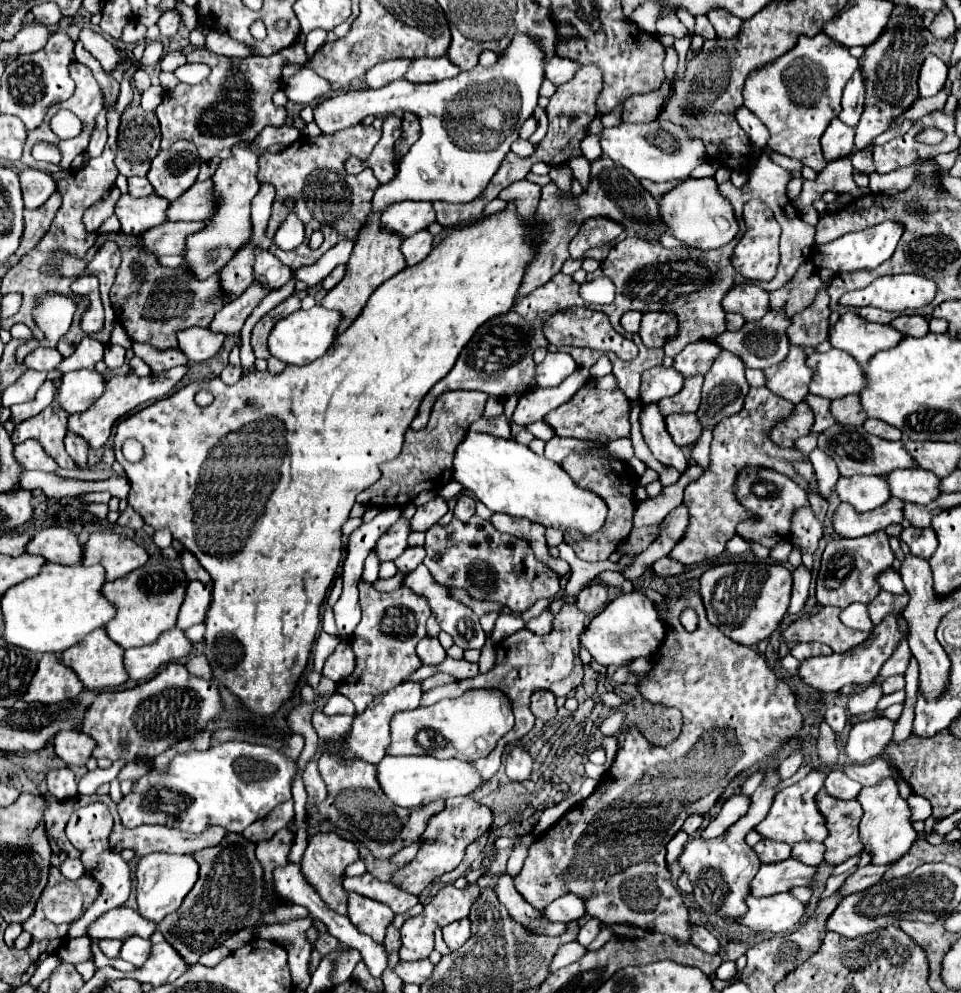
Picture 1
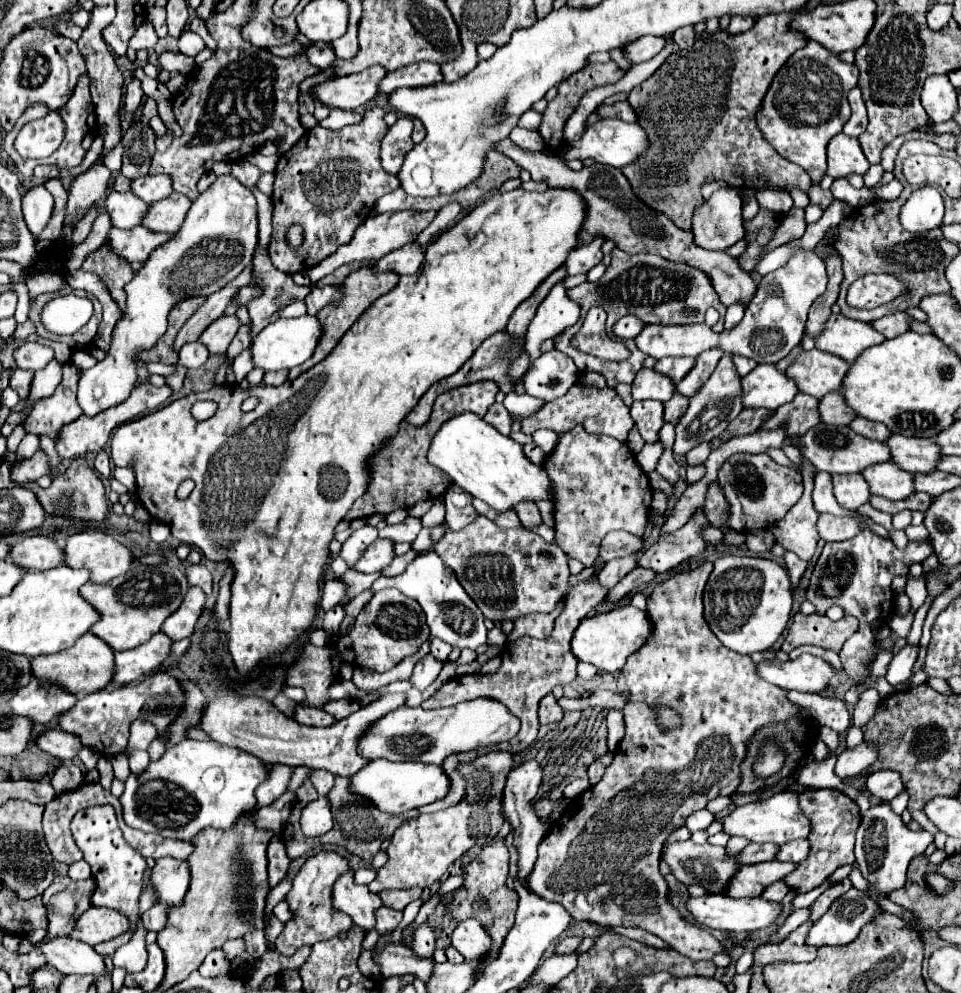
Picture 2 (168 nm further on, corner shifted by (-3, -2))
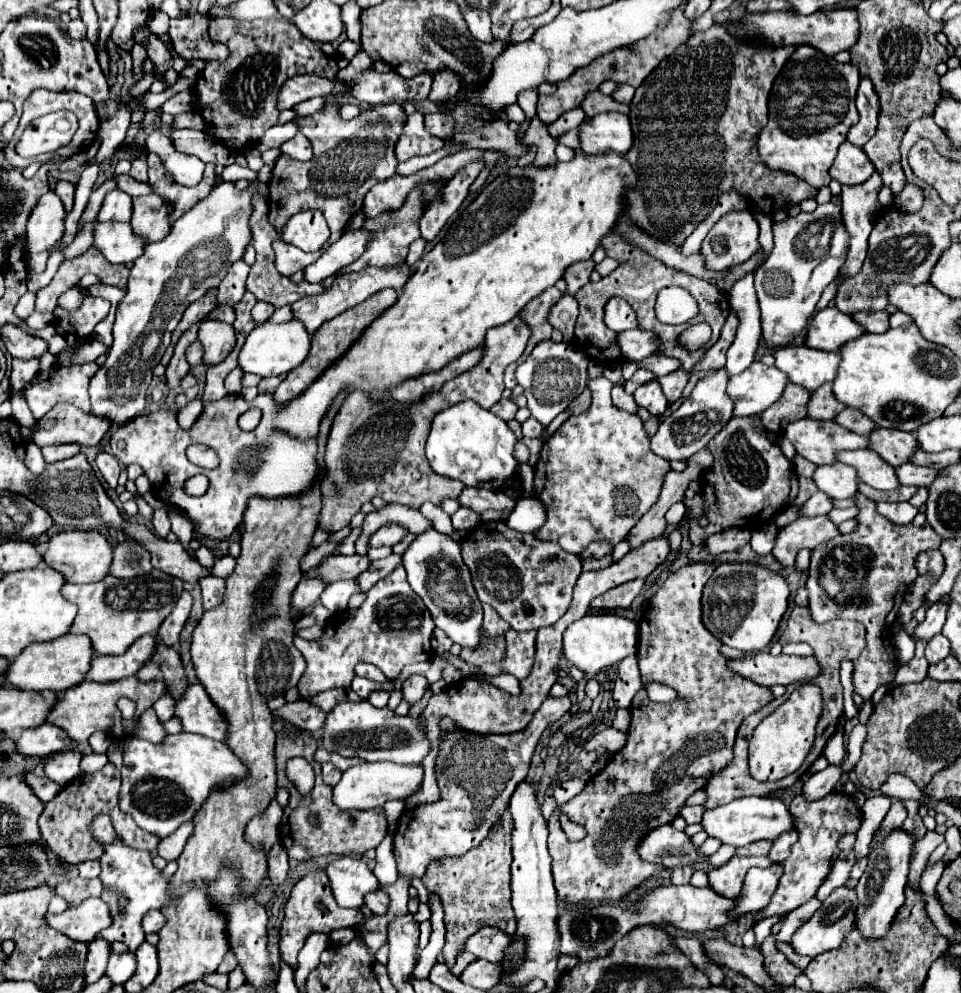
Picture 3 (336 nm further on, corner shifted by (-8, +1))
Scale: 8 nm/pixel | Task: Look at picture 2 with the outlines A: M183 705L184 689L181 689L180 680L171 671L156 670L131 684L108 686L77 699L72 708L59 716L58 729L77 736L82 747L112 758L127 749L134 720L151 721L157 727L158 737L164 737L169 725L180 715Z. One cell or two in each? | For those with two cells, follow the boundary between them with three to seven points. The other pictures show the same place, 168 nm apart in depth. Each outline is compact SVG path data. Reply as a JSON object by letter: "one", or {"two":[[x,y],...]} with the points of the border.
{"A":"one"}

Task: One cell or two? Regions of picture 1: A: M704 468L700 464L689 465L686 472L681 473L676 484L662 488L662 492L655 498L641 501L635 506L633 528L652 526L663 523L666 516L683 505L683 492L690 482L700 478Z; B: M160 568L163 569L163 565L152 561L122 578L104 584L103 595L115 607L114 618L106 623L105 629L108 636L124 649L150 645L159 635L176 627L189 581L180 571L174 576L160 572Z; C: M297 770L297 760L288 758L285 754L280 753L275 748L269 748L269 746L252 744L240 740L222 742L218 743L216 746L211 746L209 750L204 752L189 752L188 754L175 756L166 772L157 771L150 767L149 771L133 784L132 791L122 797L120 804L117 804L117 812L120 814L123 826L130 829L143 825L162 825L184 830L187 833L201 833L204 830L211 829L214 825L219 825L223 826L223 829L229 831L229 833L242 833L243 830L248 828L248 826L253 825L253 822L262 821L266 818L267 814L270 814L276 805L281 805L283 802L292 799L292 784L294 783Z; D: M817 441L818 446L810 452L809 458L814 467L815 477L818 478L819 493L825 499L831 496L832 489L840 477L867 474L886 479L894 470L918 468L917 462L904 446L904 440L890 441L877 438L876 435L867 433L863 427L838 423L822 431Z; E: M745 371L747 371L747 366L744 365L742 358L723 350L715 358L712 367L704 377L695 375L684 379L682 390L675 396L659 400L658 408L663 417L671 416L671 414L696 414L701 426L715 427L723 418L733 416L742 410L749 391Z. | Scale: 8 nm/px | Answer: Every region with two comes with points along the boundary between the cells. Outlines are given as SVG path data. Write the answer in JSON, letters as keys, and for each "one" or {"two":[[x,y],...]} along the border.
{"A":"one","B":"one","C":"one","D":{"two":[[817,448],[821,448],[834,461],[841,476]]},"E":{"two":[[704,377],[700,389],[700,403],[696,413]]}}

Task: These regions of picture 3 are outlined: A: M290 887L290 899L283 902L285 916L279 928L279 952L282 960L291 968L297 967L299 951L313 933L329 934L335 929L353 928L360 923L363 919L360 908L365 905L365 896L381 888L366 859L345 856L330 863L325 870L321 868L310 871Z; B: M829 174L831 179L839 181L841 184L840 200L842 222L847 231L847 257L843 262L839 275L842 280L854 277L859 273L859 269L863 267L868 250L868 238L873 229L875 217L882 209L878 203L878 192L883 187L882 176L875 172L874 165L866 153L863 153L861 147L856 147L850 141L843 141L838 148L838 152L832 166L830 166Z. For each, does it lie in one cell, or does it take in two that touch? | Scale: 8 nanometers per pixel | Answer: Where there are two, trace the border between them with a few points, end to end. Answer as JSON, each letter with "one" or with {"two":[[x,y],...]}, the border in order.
{"A":{"two":[[325,870],[335,902],[339,906],[359,910]]},"B":{"two":[[875,172],[858,184],[841,185]]}}

